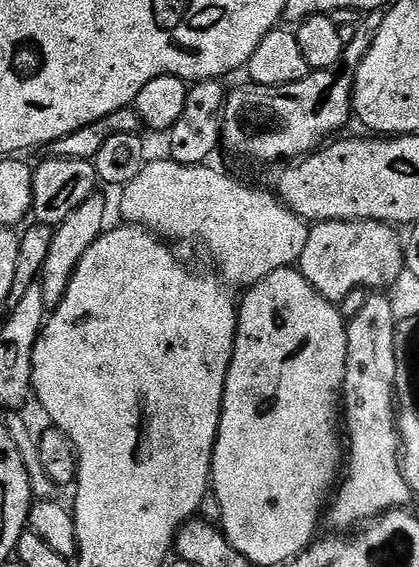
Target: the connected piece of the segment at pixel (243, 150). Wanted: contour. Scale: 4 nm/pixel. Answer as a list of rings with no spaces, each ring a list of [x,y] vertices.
[[[312,70],[306,78],[286,86],[262,86],[244,82],[241,88],[227,93],[224,102],[224,115],[220,122],[220,138],[223,151],[233,152],[244,160],[253,160],[256,164],[276,164],[279,160],[296,162],[311,156],[325,142],[331,141],[353,119],[352,81],[353,77],[332,76],[328,70]]]

